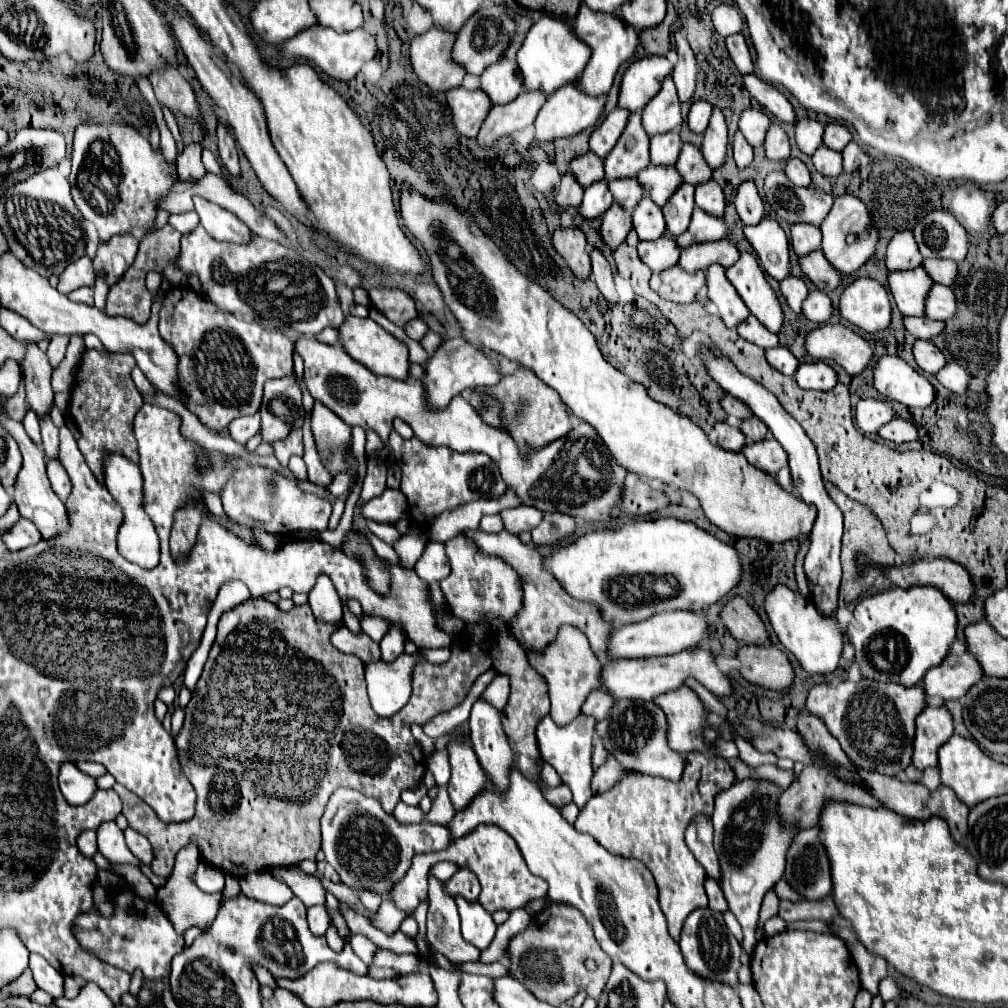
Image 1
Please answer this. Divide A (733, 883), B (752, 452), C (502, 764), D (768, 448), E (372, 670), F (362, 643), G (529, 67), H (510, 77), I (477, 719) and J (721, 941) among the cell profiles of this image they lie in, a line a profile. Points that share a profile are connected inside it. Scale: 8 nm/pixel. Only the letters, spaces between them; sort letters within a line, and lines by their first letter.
A
B D
C I
E
F
G
H
J

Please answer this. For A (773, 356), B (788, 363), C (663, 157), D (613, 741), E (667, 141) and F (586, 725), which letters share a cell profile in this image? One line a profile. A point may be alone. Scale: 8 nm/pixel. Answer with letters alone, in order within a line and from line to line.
A B
C E
D
F

